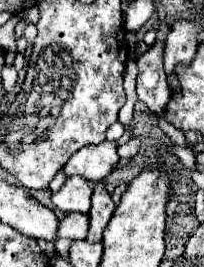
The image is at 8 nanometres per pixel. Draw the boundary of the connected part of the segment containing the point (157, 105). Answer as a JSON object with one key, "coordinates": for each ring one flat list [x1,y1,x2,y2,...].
{"coordinates":[[157,40,145,54,141,54,137,66,137,96,151,112,161,114,171,98,169,80,163,70,163,42]]}

